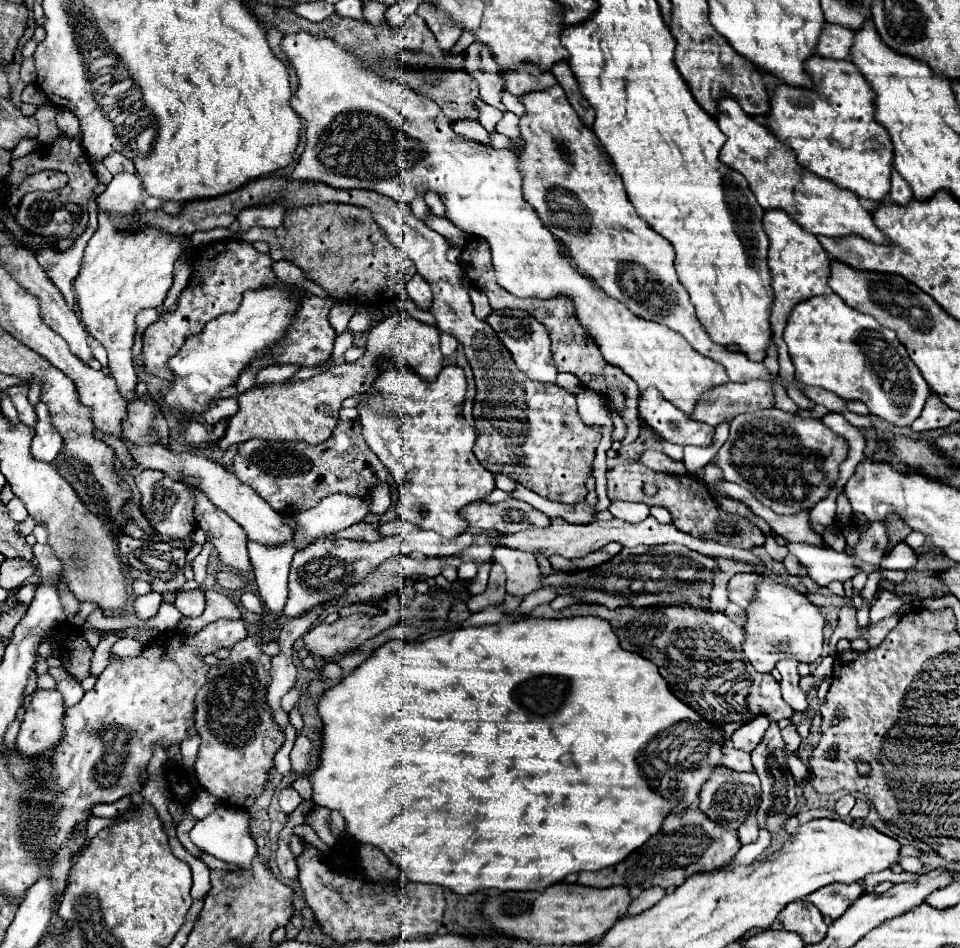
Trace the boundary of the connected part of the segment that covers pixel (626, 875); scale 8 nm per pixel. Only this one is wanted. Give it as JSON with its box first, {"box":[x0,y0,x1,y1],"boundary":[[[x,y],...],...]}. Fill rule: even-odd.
{"box":[577,808,741,890],"boundary":[[[693,808],[685,810],[683,814],[671,814],[663,826],[667,826],[667,830],[663,828],[661,834],[653,836],[621,864],[603,868],[599,872],[581,872],[577,882],[593,888],[611,888],[611,886],[639,886],[643,890],[653,886],[671,888],[683,884],[693,874],[721,868],[741,848],[735,830],[725,830],[723,826],[711,822],[703,812]]]}

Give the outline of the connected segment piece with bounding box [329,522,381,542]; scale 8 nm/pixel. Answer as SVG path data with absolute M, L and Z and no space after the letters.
M367 522L353 524L347 530L337 532L333 536L329 536L329 538L349 538L349 540L363 540L363 542L377 542L377 540L381 540L379 530L375 526L371 526L371 524L367 524Z

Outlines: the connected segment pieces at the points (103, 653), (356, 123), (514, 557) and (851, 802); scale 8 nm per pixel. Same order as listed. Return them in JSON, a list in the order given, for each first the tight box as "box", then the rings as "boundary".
[{"box":[91,634,119,676],"boundary":[[[111,634],[109,638],[101,640],[99,646],[95,648],[95,654],[93,654],[93,660],[91,660],[91,676],[99,676],[103,672],[103,668],[107,668],[107,662],[109,662],[109,656],[111,656],[111,646],[119,640],[119,636]]]},{"box":[281,32,727,414],"boundary":[[[309,32],[285,34],[281,40],[281,50],[297,72],[297,90],[293,92],[289,104],[305,120],[305,150],[291,174],[285,174],[287,180],[311,180],[323,182],[333,188],[345,190],[373,190],[383,196],[389,196],[401,204],[411,204],[415,198],[423,198],[429,190],[439,194],[445,206],[445,218],[451,220],[469,236],[483,238],[493,254],[493,268],[499,286],[509,290],[519,298],[571,298],[575,308],[575,318],[595,340],[603,358],[621,368],[639,390],[657,388],[663,398],[673,402],[685,414],[691,414],[701,392],[717,384],[725,384],[727,372],[715,360],[695,352],[679,332],[643,320],[635,316],[619,300],[607,296],[591,276],[577,272],[571,264],[571,258],[561,252],[557,238],[547,226],[539,220],[537,212],[521,196],[521,174],[517,172],[517,160],[509,150],[499,150],[485,146],[481,142],[467,140],[453,132],[449,118],[441,108],[427,96],[413,92],[409,86],[383,78],[371,72],[361,60],[355,60],[345,48],[339,48],[331,38],[311,36]]]},{"box":[493,548,539,598],"boundary":[[[493,548],[493,560],[507,572],[507,594],[523,598],[535,592],[539,582],[539,566],[531,552],[519,552],[513,548]]]},{"box":[835,794,855,816],"boundary":[[[847,794],[847,796],[843,796],[843,798],[837,800],[837,804],[835,804],[835,812],[837,812],[839,816],[847,816],[847,814],[851,812],[853,806],[855,806],[855,798],[853,798],[851,794]]]}]

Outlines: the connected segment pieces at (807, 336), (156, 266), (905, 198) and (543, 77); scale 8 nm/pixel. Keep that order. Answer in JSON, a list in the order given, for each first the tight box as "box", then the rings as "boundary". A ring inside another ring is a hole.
[{"box":[783,292,931,426],"boundary":[[[833,292],[799,302],[785,324],[783,340],[789,346],[795,378],[803,386],[819,386],[845,400],[863,400],[871,414],[895,426],[911,426],[931,394],[895,332],[853,310]]]},{"box":[75,172,185,402],"boundary":[[[121,172],[113,176],[107,190],[99,194],[95,202],[99,208],[99,228],[87,242],[81,270],[75,278],[75,294],[87,332],[105,346],[109,356],[109,374],[117,380],[121,394],[129,402],[137,398],[137,394],[133,392],[137,376],[131,362],[131,346],[137,332],[135,318],[141,310],[159,308],[163,304],[175,278],[175,262],[185,250],[185,236],[161,232],[159,228],[147,224],[141,224],[137,230],[119,232],[111,224],[111,212],[127,218],[135,218],[139,214],[143,202],[143,182],[137,172]]]},{"box":[891,168,913,204],"boundary":[[[893,168],[893,172],[891,172],[891,200],[897,204],[907,204],[911,198],[913,198],[913,192],[911,192],[909,184]]]},{"box":[503,68,555,96],"boundary":[[[519,68],[519,72],[507,72],[503,70],[503,82],[505,90],[509,90],[515,96],[527,94],[531,90],[545,90],[555,84],[555,76],[551,72],[539,72],[539,68]]]}]

